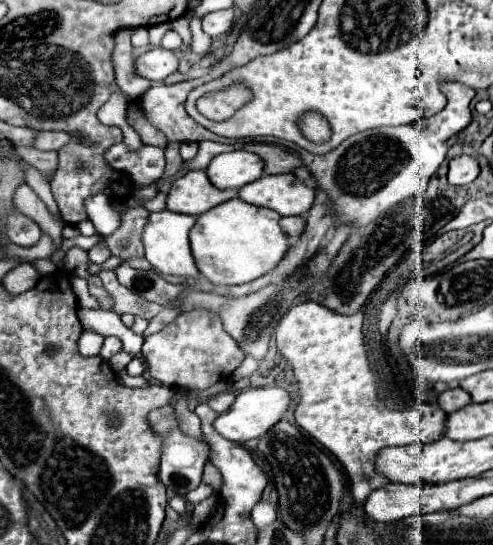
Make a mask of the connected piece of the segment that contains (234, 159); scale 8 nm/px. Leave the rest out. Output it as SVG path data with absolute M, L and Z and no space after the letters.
M237 149L213 157L205 173L217 189L239 189L263 175L263 161L253 153Z

